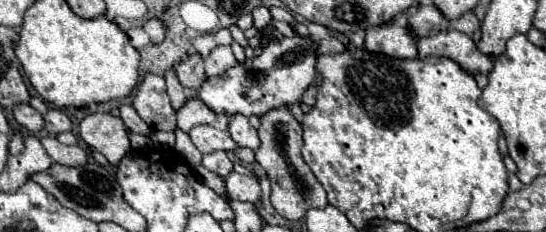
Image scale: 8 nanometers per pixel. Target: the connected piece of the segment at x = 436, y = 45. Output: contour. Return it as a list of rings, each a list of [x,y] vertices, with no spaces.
[[[445,29],[433,37],[419,39],[419,57],[429,55],[449,57],[461,67],[465,67],[465,71],[469,71],[471,75],[473,73],[489,75],[489,71],[493,69],[491,59],[477,49],[475,41],[457,29]]]

